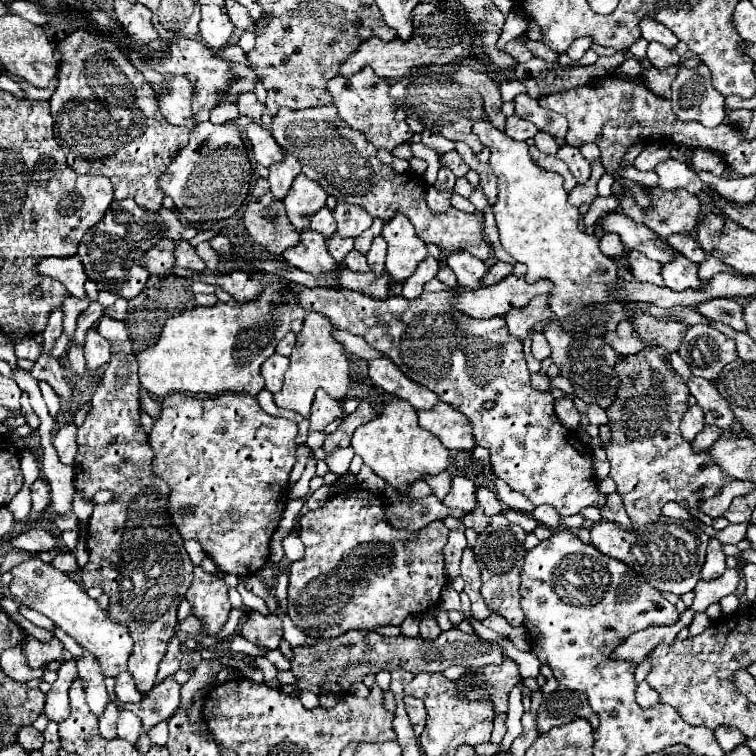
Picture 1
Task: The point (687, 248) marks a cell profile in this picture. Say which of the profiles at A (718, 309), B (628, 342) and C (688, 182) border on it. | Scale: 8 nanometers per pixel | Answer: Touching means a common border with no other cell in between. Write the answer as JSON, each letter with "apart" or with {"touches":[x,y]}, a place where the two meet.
{"A":"apart","B":"apart","C":"apart"}

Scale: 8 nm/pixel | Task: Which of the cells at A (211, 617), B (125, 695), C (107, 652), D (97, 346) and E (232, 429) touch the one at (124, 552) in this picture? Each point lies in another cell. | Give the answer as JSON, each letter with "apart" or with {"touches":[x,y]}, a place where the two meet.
{"A":{"touches":[191,583]},"B":{"touches":[135,683]},"C":{"touches":[128,633]},"D":{"touches":[108,341]},"E":{"touches":[168,487]}}

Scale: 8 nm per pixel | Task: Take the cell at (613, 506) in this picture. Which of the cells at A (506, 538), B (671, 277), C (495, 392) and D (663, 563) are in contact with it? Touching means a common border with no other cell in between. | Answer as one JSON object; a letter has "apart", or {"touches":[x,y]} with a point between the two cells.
{"A":"apart","B":"apart","C":{"touches":[605,503]},"D":{"touches":[616,523]}}

